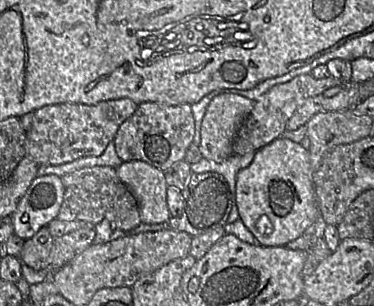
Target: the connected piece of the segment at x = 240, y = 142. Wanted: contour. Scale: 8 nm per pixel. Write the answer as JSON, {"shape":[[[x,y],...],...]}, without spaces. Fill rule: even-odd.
{"shape":[[[302,74],[286,83],[274,85],[254,101],[253,108],[233,139],[233,154],[244,155],[249,152],[256,152],[261,147],[280,137],[287,129],[289,119],[307,98],[320,95],[328,88],[342,83],[347,84],[349,82],[342,82],[332,76],[316,79],[311,74]]]}

